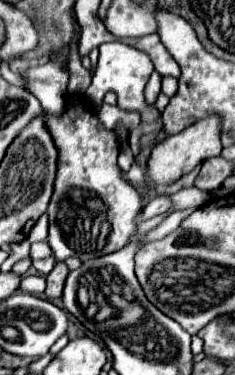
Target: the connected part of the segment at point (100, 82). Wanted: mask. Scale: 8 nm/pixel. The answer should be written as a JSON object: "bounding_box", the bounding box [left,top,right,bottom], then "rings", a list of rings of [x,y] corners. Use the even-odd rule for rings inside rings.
{"bounding_box":[86,41,160,123],"rings":[[[120,41],[102,43],[100,45],[100,57],[98,57],[96,67],[94,67],[92,83],[86,91],[86,99],[92,105],[98,105],[98,103],[102,103],[104,95],[108,91],[112,91],[112,93],[116,93],[118,107],[122,111],[136,111],[142,117],[142,123],[154,123],[160,119],[160,111],[156,109],[156,105],[150,105],[144,97],[144,87],[150,79],[150,73],[152,73],[152,61],[144,51],[130,47],[126,43],[120,43]]]}

